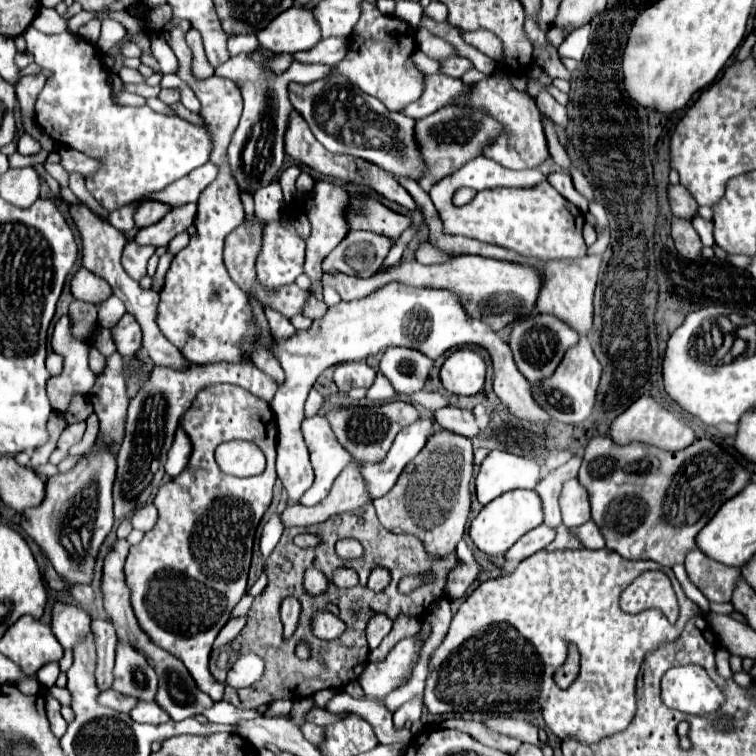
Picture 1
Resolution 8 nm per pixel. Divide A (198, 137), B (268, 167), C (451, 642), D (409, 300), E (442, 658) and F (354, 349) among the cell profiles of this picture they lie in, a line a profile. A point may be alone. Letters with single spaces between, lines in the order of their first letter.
A
B
C E
D F

